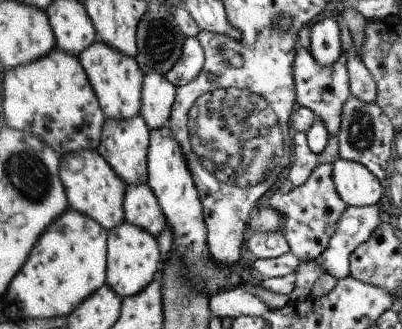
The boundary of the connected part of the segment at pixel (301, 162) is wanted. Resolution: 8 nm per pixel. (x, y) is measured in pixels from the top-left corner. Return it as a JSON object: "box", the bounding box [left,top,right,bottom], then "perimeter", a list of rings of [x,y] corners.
{"box":[284,131,318,187],"perimeter":[[[301,131],[293,133],[294,160],[286,171],[284,178],[291,181],[294,187],[304,184],[318,165],[317,155],[308,147],[307,134]]]}

